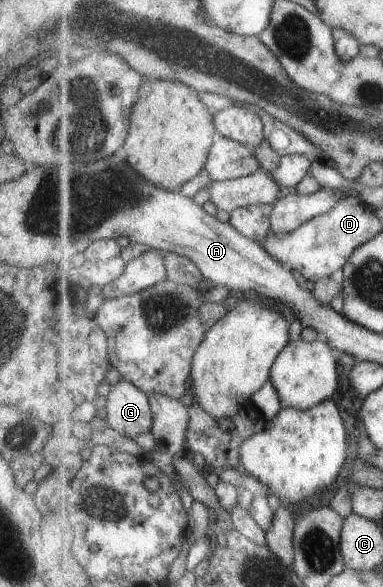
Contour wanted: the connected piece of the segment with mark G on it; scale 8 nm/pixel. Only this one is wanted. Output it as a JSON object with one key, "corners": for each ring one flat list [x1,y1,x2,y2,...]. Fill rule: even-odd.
{"corners":[[122,378,112,386,106,406,112,432,133,439,153,431,155,411,151,396,130,380]]}

